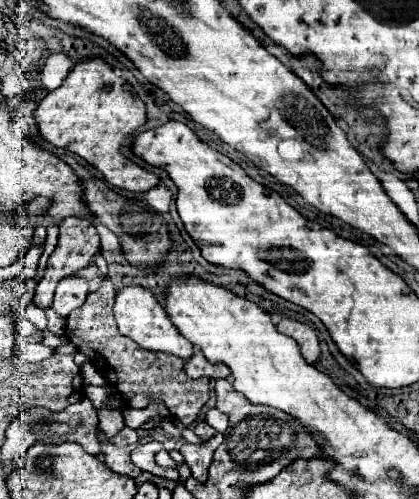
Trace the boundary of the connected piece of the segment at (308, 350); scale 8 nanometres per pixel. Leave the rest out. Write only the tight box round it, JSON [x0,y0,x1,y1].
[278,318,320,364]

